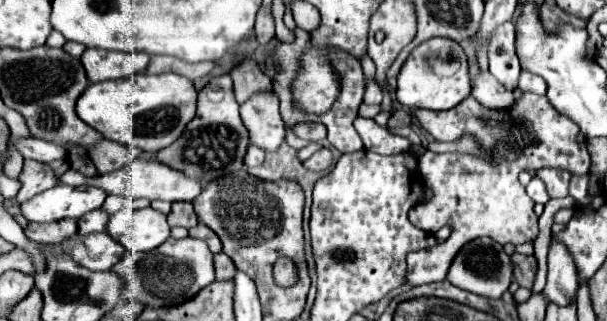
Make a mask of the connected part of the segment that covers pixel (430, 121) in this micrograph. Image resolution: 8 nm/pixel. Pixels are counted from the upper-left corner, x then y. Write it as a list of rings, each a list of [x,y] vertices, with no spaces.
[[[523,92],[521,98],[515,100],[515,104],[507,110],[493,110],[487,108],[483,104],[479,104],[475,98],[467,96],[459,106],[455,106],[455,110],[443,110],[443,112],[431,112],[431,110],[415,110],[417,120],[421,122],[421,126],[439,142],[457,142],[463,136],[473,136],[475,142],[491,142],[491,148],[487,146],[487,150],[491,150],[491,160],[485,160],[481,156],[475,154],[463,154],[463,152],[449,152],[449,154],[421,154],[419,158],[419,168],[421,168],[421,176],[426,186],[433,190],[433,198],[425,204],[419,204],[415,210],[411,210],[409,220],[411,224],[415,224],[421,230],[427,232],[437,232],[443,226],[451,228],[451,236],[443,242],[437,244],[431,250],[419,250],[419,252],[409,252],[407,254],[407,274],[411,274],[411,286],[421,286],[421,284],[429,284],[429,282],[441,282],[451,266],[451,258],[459,252],[459,248],[465,242],[471,242],[479,236],[489,236],[499,244],[507,244],[507,242],[515,242],[515,244],[523,244],[529,240],[535,240],[539,234],[537,228],[537,218],[533,212],[535,202],[525,194],[525,188],[517,182],[517,174],[521,170],[539,170],[539,168],[567,168],[571,174],[587,174],[589,172],[589,152],[581,134],[581,142],[579,142],[579,126],[575,126],[575,122],[571,122],[569,118],[561,116],[549,102],[545,96],[539,94],[531,94],[531,92]]]

